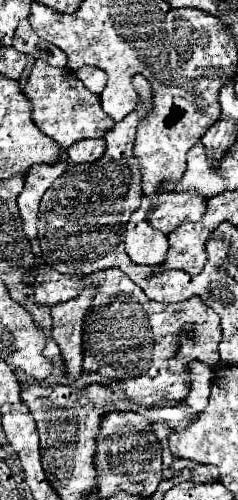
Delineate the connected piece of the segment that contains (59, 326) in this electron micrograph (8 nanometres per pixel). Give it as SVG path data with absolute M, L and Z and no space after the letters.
M96 285L80 289L78 297L62 301L52 307L52 337L56 339L62 359L66 363L68 377L78 377L82 373L82 329L88 309L94 301Z

